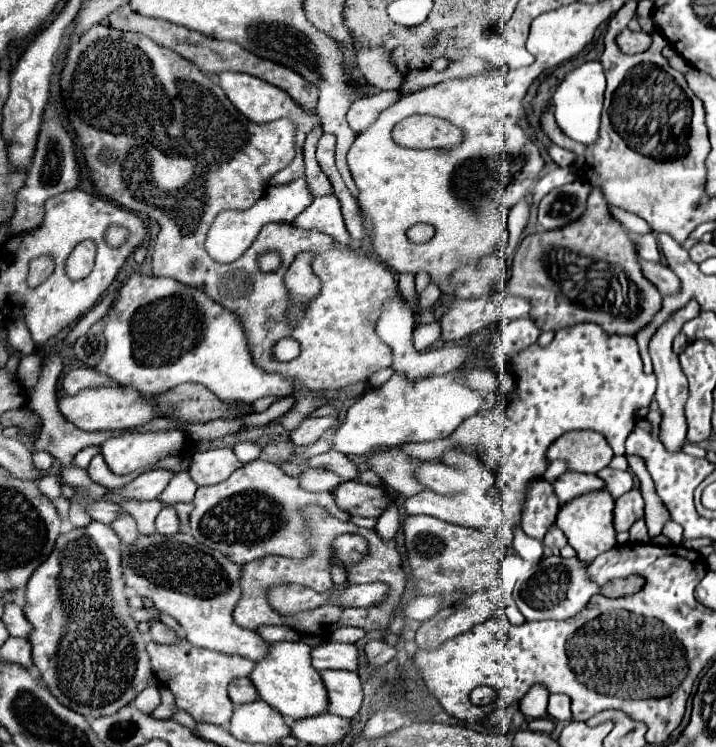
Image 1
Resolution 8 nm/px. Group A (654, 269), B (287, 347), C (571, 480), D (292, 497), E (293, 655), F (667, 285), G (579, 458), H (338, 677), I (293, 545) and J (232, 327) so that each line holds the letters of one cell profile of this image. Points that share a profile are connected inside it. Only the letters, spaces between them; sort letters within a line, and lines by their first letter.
A F
B
C
D I
E
G
H
J

